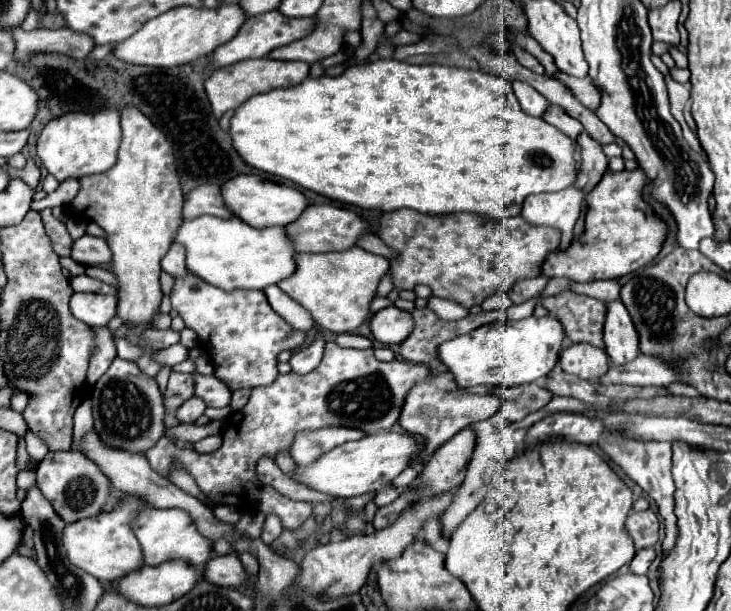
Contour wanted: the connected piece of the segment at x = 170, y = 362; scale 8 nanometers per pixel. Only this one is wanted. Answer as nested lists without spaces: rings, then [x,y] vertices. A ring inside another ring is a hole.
[[[173,344],[165,350],[159,350],[153,354],[153,358],[157,358],[159,364],[167,364],[167,366],[175,366],[183,360],[187,360],[187,348],[181,346],[181,344]]]

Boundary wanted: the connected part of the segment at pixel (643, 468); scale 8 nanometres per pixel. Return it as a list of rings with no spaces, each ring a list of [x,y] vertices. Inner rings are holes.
[[[603,434],[601,440],[599,440],[599,446],[601,450],[615,462],[619,464],[625,474],[643,488],[643,492],[657,504],[659,508],[659,514],[663,516],[665,520],[665,538],[663,538],[663,556],[661,560],[665,560],[665,554],[669,554],[669,550],[673,550],[673,542],[677,542],[677,516],[673,514],[673,474],[671,474],[671,444],[669,442],[637,442],[637,440],[625,440],[625,438],[619,438],[617,434]]]

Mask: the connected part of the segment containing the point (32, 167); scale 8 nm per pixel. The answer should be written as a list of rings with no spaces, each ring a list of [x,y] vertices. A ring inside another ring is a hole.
[[[27,147],[23,150],[24,155],[27,158],[27,163],[24,169],[15,170],[15,176],[10,176],[11,178],[21,178],[26,184],[31,186],[34,190],[38,187],[41,180],[40,169],[35,165],[32,158],[27,153]]]

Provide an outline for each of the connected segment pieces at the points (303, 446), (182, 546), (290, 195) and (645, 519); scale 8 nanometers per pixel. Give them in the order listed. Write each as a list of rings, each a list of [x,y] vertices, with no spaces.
[[[329,426],[321,430],[305,430],[297,434],[291,446],[291,456],[297,464],[309,464],[315,462],[325,450],[331,450],[335,446],[341,446],[349,440],[359,440],[365,436],[363,430],[353,430],[345,426]]]
[[[167,508],[167,510],[141,510],[139,518],[133,524],[133,532],[137,536],[137,540],[143,546],[143,556],[145,556],[145,564],[149,566],[157,566],[175,558],[181,558],[189,564],[205,564],[211,554],[213,554],[213,542],[205,536],[199,534],[197,526],[193,526],[193,518],[189,518],[189,514],[185,514],[185,510],[177,510],[177,508]]]
[[[237,176],[229,182],[223,184],[221,188],[223,200],[227,202],[229,210],[245,220],[253,228],[267,228],[267,226],[287,226],[289,222],[295,222],[303,210],[309,206],[309,200],[297,190],[287,184],[273,184],[273,182],[263,182],[259,176]]]
[[[653,510],[631,512],[625,522],[625,530],[637,550],[649,548],[659,540],[659,518]]]

